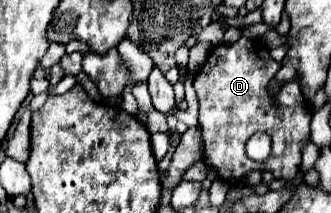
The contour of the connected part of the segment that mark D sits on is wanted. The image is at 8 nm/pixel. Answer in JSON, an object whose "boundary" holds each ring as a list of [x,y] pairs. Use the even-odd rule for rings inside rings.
{"boundary":[[[239,38],[235,44],[219,44],[211,50],[205,66],[195,76],[195,90],[199,98],[199,128],[203,134],[205,144],[205,164],[217,172],[223,180],[239,180],[247,172],[257,170],[261,164],[253,162],[245,154],[245,144],[249,136],[255,132],[267,132],[273,140],[271,156],[265,160],[265,170],[271,170],[275,178],[287,178],[293,180],[301,166],[301,146],[309,140],[309,124],[311,124],[311,112],[307,108],[307,102],[301,94],[301,78],[293,78],[279,86],[277,96],[271,94],[269,86],[275,80],[277,70],[281,68],[281,62],[275,62],[269,58],[269,48],[259,40]]]}

